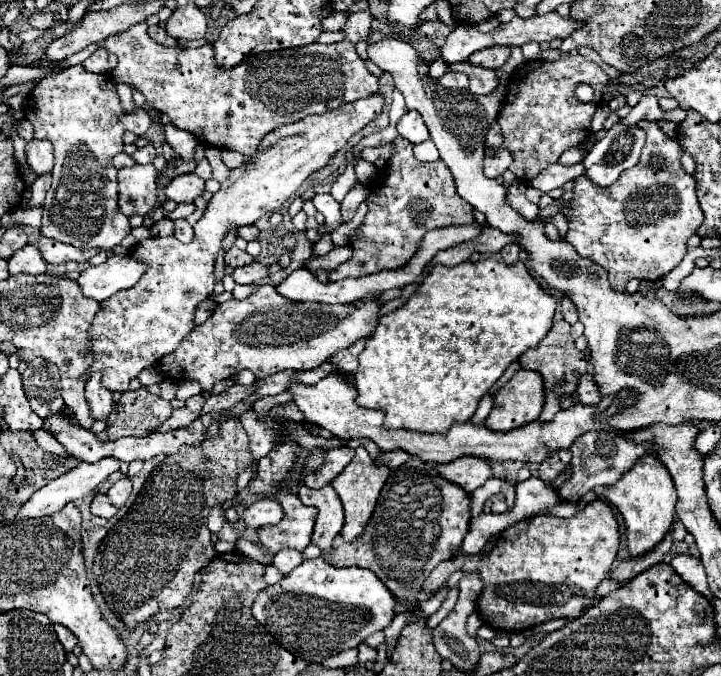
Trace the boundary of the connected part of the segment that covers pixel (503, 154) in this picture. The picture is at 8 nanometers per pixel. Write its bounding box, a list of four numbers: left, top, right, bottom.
[485,148,513,178]

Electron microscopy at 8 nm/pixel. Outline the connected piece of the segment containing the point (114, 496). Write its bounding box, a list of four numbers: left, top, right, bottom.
[107,478,131,508]

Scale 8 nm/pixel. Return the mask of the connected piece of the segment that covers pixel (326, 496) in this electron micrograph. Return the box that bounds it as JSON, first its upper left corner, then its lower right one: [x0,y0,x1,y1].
[299,482,343,554]

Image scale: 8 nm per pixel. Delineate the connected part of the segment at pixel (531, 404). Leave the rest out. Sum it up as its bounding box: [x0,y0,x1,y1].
[485,370,543,432]

